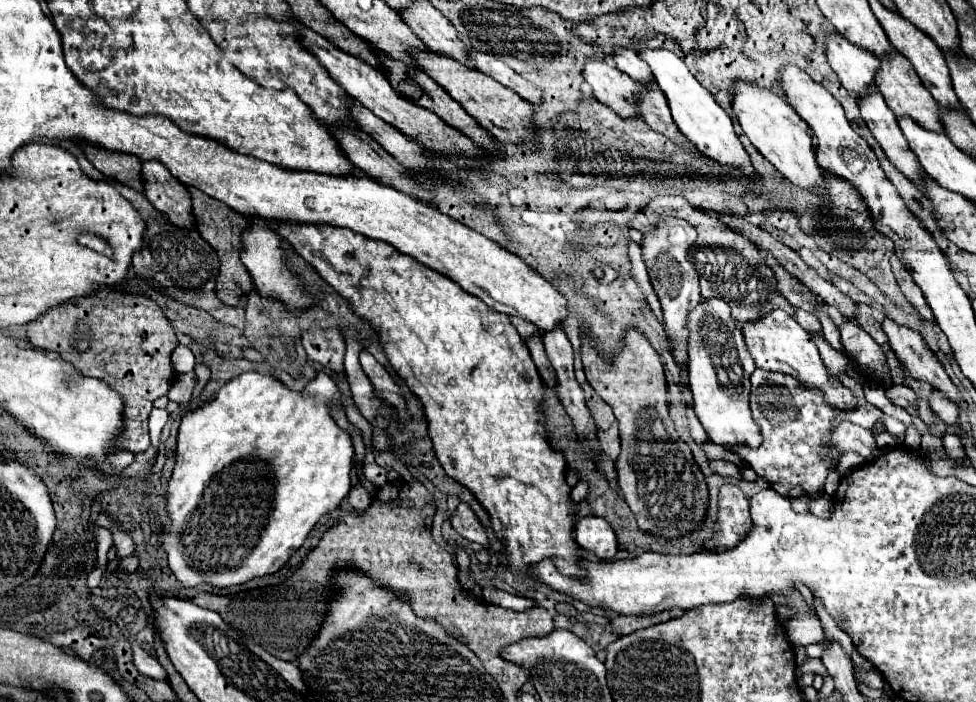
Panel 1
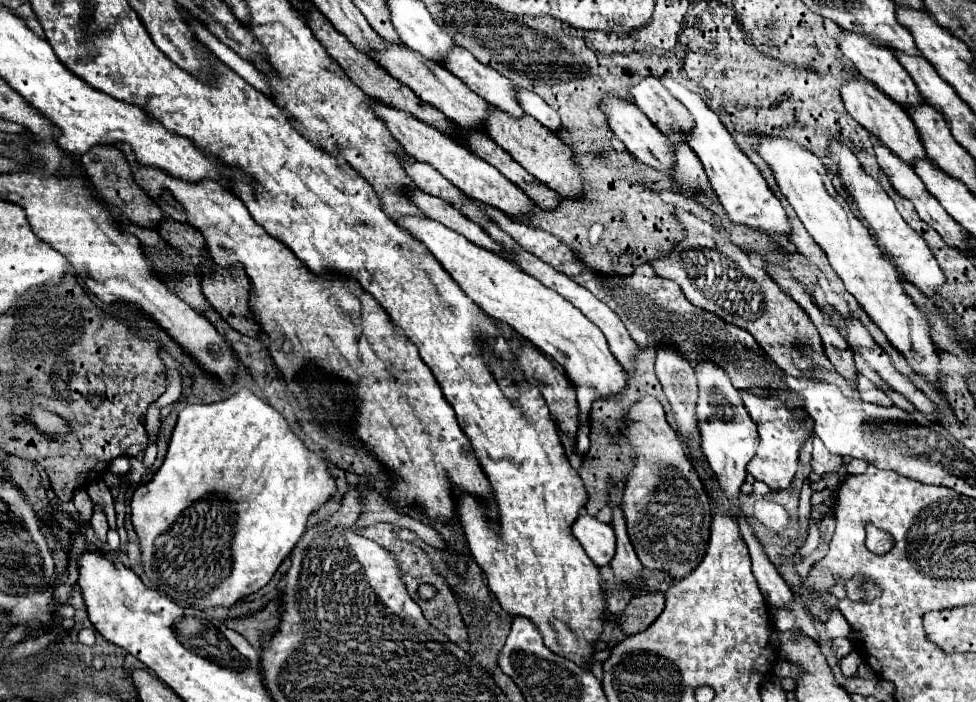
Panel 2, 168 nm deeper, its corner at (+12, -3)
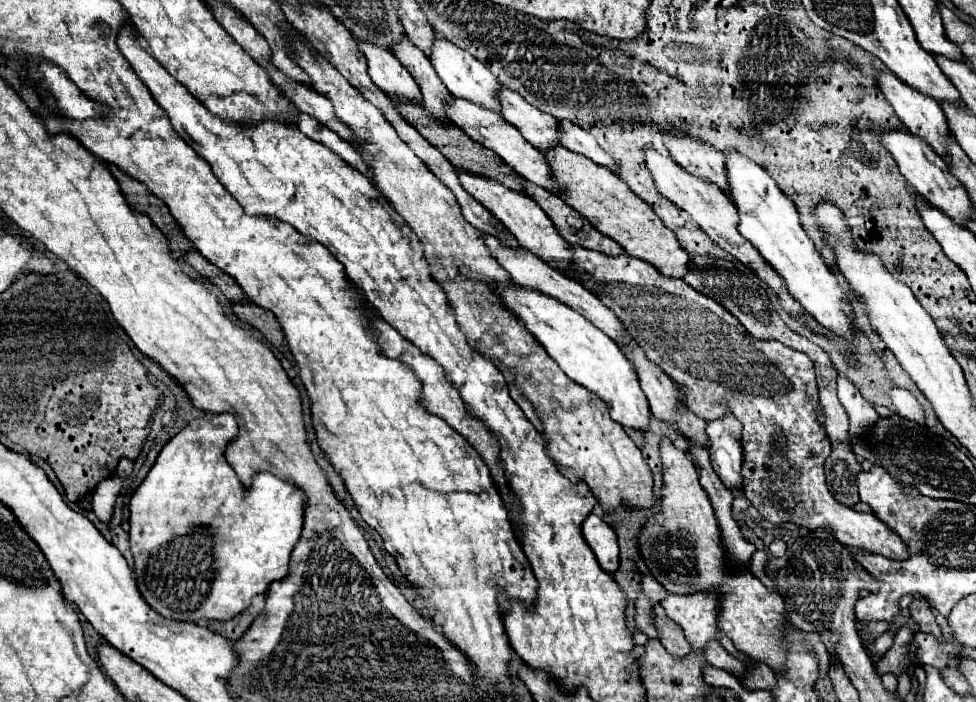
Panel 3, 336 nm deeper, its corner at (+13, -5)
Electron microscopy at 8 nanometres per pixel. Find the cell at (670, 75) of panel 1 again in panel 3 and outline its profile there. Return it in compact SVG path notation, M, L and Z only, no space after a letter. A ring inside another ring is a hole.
M734 148L724 152L726 156L726 178L730 186L730 198L738 210L738 232L752 242L752 246L766 258L766 262L784 278L790 294L812 314L824 328L830 328L834 334L850 338L854 328L852 320L846 316L842 302L848 300L848 294L838 286L834 274L824 264L822 256L816 252L812 240L804 232L794 202L782 194L770 174L742 156Z

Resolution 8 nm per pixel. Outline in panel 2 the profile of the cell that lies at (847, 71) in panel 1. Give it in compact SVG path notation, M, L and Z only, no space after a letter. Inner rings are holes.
M855 76L849 84L845 84L841 88L841 96L845 102L847 112L865 128L869 130L869 134L873 134L875 138L881 140L883 146L887 146L895 156L899 156L905 164L915 166L915 160L923 160L927 158L927 152L923 148L923 142L919 138L919 130L913 124L913 120L907 116L907 112L903 112L903 108L899 104L895 104L893 100L889 100L883 92L879 92L879 88L875 88L875 84L871 84L869 80L865 80L863 76Z

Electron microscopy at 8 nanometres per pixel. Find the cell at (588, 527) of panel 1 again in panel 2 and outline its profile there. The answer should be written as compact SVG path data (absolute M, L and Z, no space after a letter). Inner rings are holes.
M583 514L573 524L573 534L597 566L607 566L615 556L615 532L609 524Z

